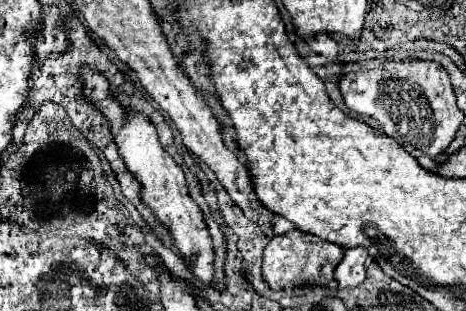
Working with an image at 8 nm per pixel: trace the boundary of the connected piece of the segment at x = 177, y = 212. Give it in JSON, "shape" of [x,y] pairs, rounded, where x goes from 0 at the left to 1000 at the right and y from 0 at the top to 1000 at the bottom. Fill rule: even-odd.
{"shape":[[[178,215],[178,305],[200,325],[234,383],[242,447],[255,473],[255,498],[264,505],[273,543],[303,582],[303,640],[333,678],[333,698],[358,723],[376,768],[376,794],[388,820],[410,846],[414,884],[431,910],[453,910],[457,897],[457,794],[453,794],[453,756],[444,743],[444,723],[436,711],[436,685],[427,659],[401,627],[401,588],[393,543],[350,486],[337,421],[328,395],[311,370],[273,363],[238,305],[234,305],[234,267],[225,248],[217,248],[204,222]]]}

